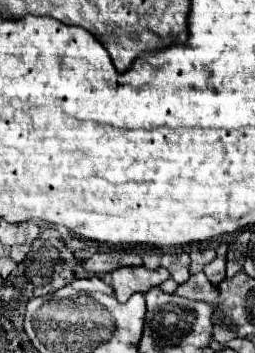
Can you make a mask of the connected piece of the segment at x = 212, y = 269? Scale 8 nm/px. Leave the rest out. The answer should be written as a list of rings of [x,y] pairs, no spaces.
[[[220,244],[218,248],[216,248],[216,260],[214,262],[210,262],[206,268],[204,268],[204,274],[208,276],[208,280],[210,282],[214,282],[214,284],[218,284],[218,282],[222,282],[224,278],[226,278],[226,250],[228,250],[228,246],[226,244]]]

